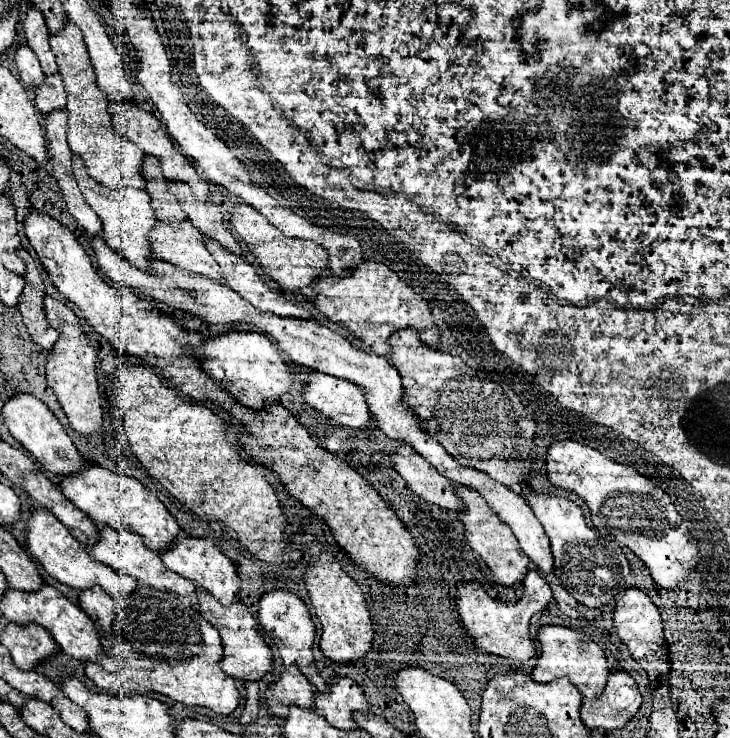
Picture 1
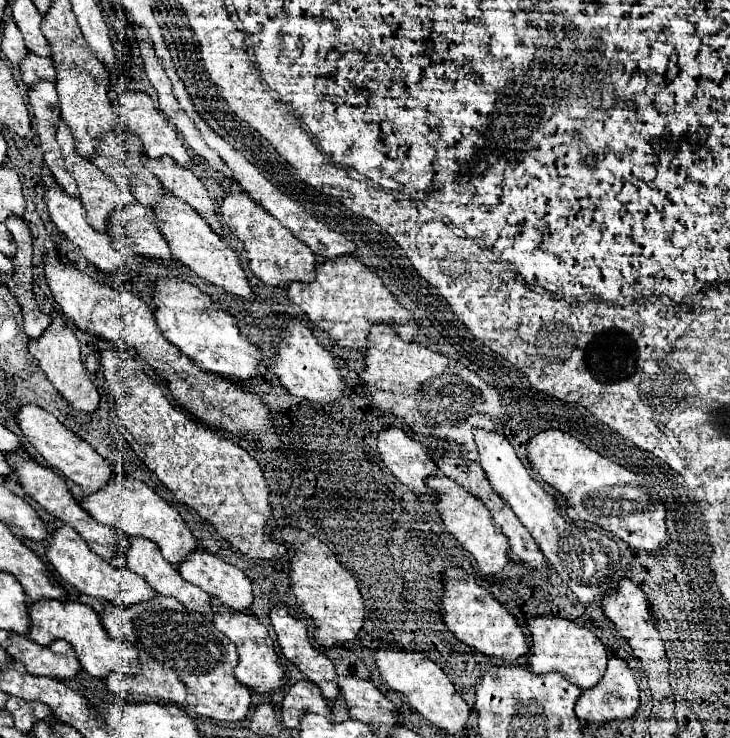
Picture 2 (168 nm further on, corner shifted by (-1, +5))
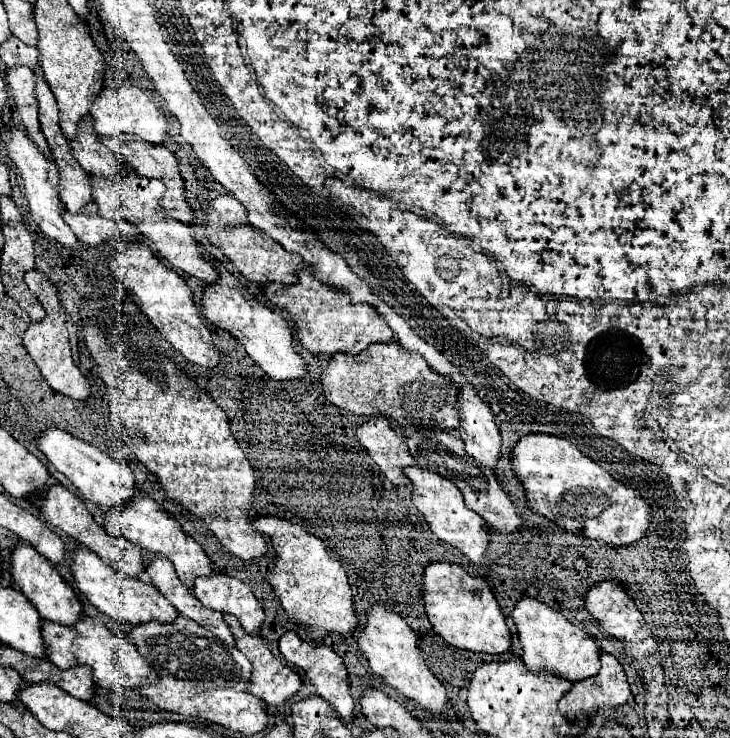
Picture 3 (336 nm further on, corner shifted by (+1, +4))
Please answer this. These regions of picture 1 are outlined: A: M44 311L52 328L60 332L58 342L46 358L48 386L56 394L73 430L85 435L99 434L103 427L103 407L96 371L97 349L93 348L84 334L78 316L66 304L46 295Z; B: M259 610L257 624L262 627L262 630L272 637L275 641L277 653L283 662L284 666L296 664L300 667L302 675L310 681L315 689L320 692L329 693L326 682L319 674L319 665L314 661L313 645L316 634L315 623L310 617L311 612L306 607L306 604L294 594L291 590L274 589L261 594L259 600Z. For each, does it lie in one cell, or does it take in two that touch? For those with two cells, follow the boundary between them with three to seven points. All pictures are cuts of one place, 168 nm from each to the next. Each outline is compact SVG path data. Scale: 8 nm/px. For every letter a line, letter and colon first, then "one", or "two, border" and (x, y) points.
A: one
B: one

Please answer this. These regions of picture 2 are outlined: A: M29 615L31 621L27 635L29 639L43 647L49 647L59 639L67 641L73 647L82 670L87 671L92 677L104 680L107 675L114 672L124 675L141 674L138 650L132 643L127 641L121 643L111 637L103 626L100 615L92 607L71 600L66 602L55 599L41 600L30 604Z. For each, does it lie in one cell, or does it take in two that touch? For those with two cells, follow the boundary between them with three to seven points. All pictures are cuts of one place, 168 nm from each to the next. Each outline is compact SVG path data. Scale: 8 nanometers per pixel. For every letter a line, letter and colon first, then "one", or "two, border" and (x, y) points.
A: one

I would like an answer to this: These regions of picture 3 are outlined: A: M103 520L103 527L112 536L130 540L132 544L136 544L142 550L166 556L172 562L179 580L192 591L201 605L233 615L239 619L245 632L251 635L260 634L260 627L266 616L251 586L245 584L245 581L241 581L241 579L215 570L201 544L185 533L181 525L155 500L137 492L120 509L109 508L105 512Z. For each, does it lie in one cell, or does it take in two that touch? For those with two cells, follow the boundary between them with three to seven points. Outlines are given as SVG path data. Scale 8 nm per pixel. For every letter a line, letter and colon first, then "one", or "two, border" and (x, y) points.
A: two, border (214, 570), (206, 575), (198, 575), (193, 580), (190, 589)

